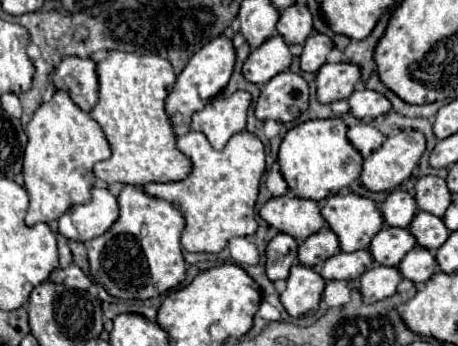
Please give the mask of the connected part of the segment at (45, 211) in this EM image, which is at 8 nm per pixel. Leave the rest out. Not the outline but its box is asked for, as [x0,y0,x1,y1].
[23,89,111,223]

